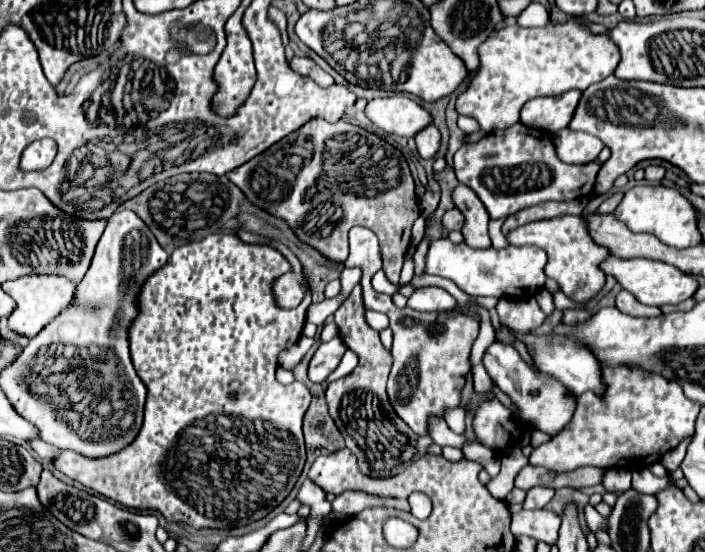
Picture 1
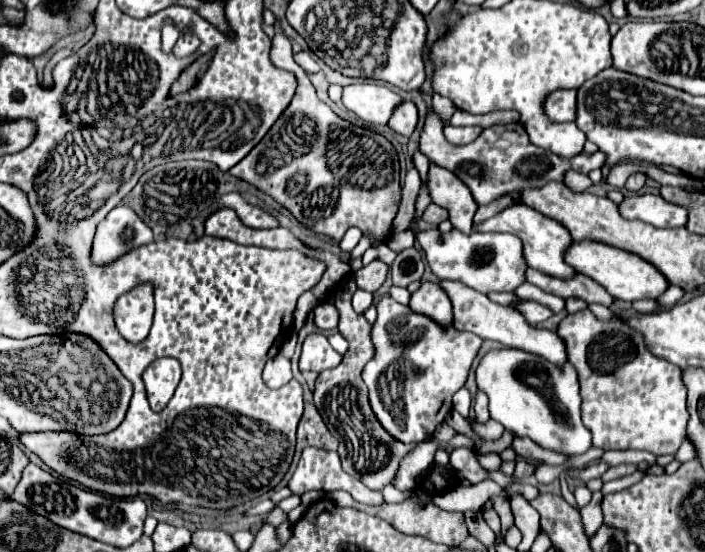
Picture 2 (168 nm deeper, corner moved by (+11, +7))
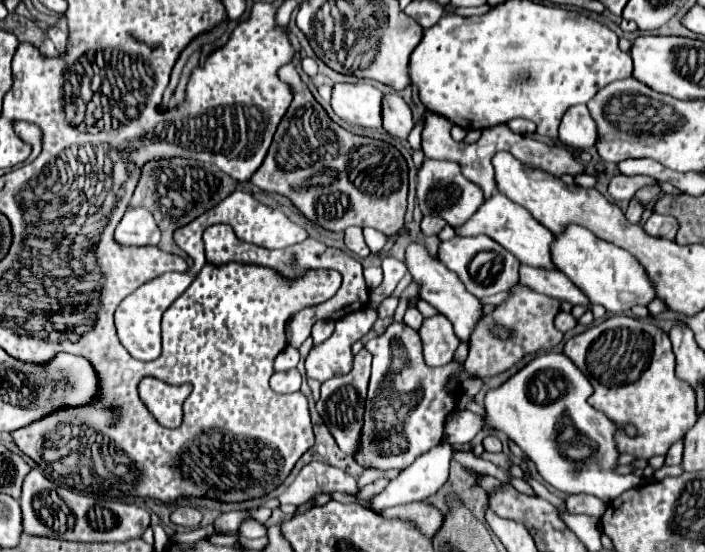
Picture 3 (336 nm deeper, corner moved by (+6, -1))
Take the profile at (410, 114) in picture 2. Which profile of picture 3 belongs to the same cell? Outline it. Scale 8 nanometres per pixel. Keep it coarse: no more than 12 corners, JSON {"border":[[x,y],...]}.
{"border":[[398,94],[382,98],[382,128],[406,140],[412,110]]}

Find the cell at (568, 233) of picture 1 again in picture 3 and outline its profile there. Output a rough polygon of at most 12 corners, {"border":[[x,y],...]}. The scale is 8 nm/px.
{"border":[[494,192],[458,236],[486,234],[528,266],[554,266],[546,230]]}

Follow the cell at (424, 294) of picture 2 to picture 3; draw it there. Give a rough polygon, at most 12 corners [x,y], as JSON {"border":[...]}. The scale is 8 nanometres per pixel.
{"border":[[426,318],[420,330],[424,362],[444,366],[460,344],[450,320]]}

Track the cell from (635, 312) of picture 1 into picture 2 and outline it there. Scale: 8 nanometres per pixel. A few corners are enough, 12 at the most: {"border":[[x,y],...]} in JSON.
{"border":[[529,268],[527,282],[561,298],[615,304],[601,284],[585,274],[559,280]]}

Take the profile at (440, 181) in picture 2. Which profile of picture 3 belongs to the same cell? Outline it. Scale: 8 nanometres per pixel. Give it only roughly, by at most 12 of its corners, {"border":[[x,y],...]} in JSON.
{"border":[[426,158],[418,170],[422,214],[464,224],[484,202],[460,166]]}

